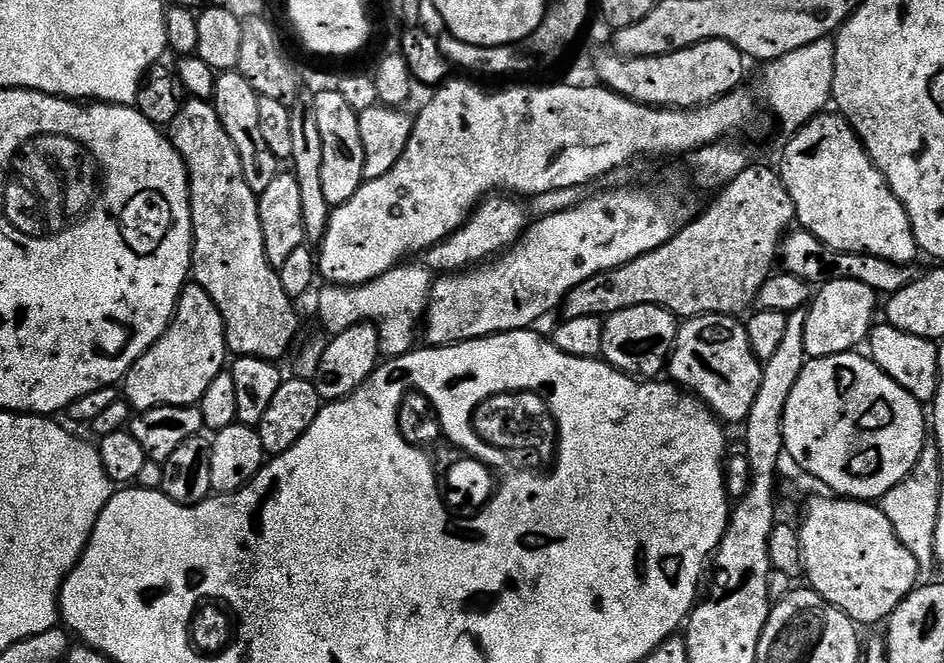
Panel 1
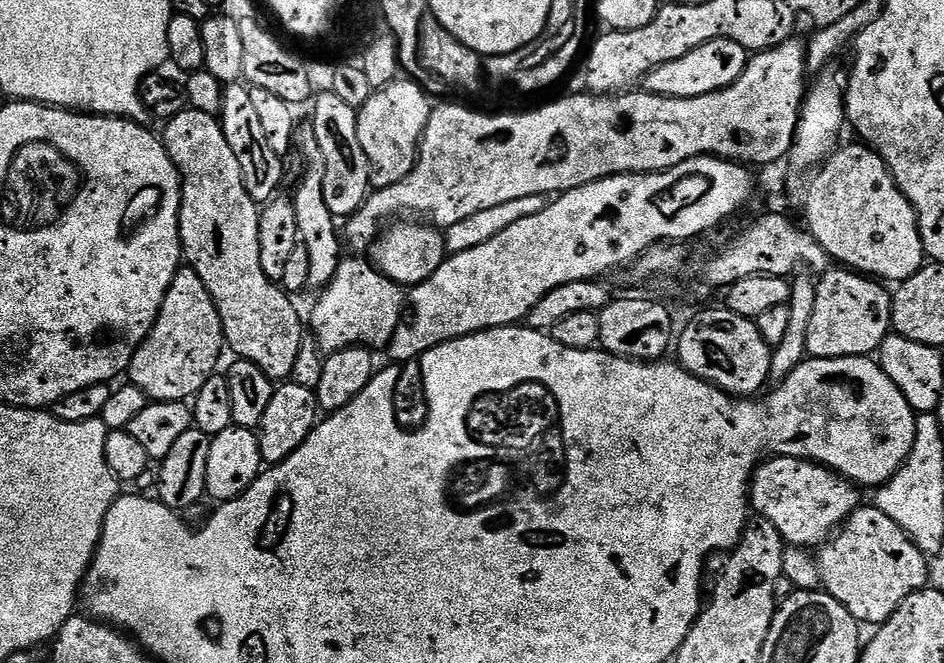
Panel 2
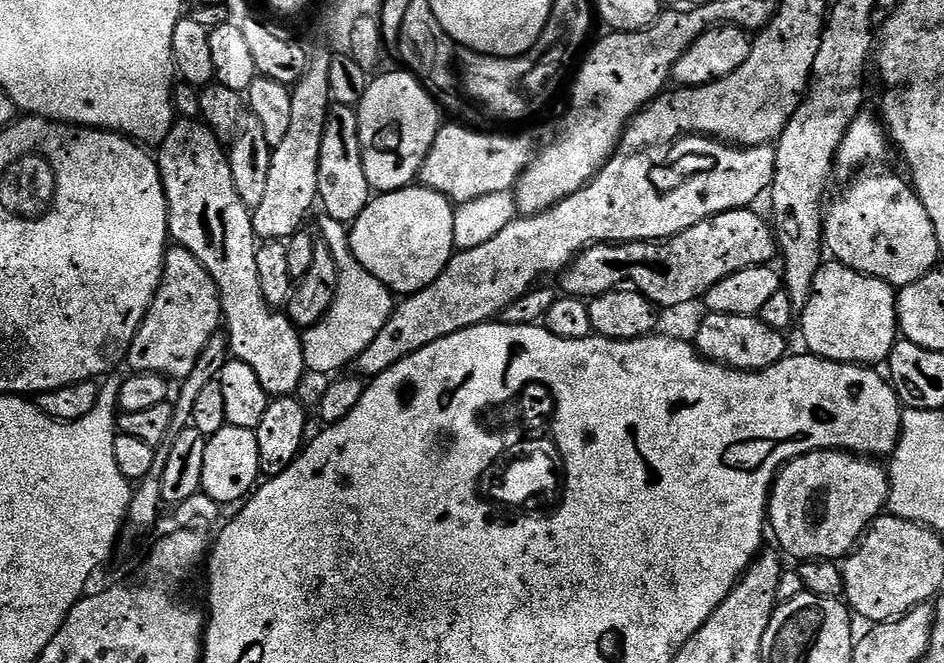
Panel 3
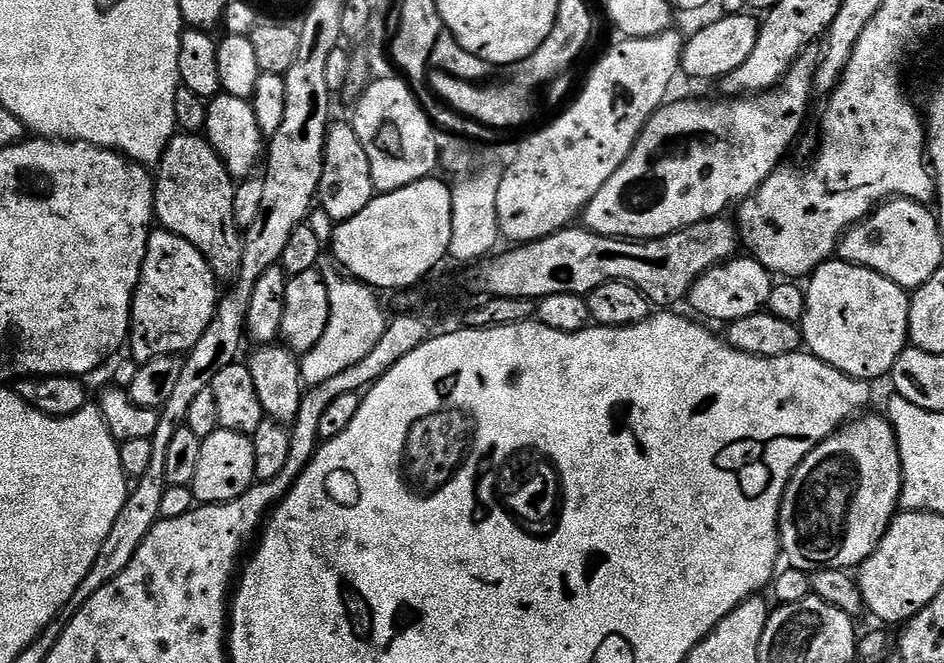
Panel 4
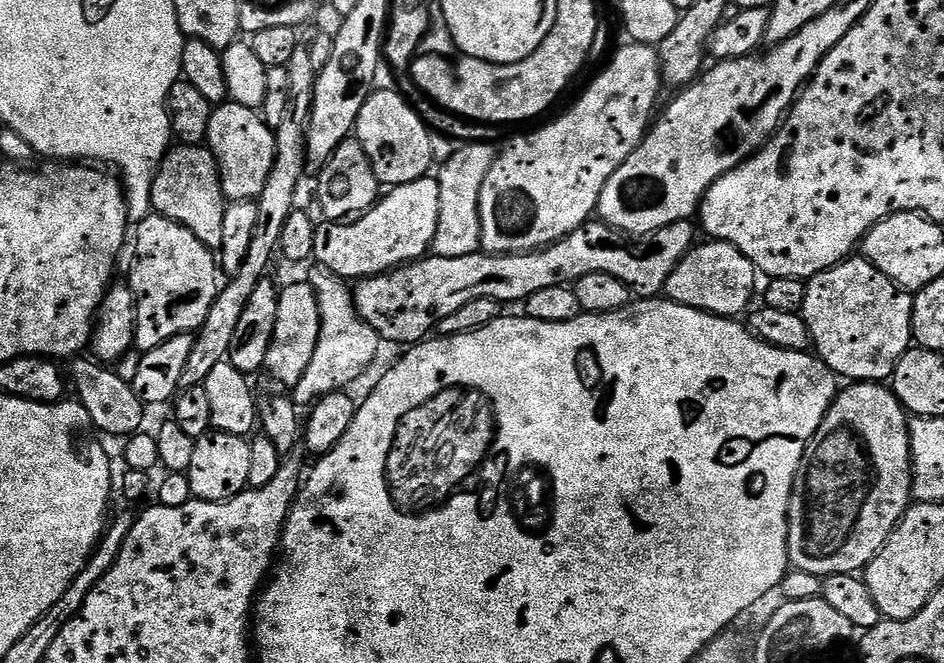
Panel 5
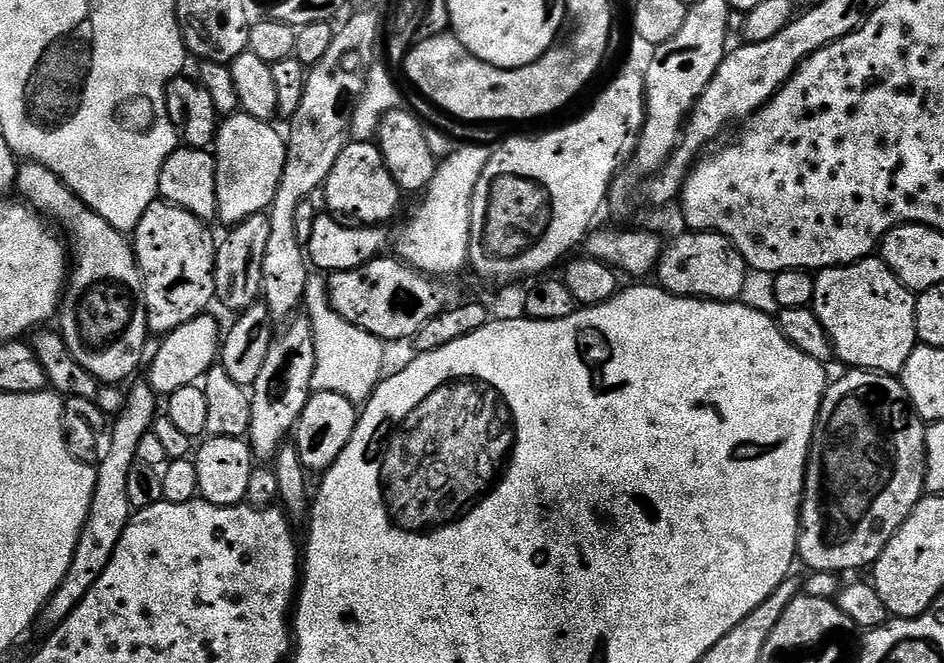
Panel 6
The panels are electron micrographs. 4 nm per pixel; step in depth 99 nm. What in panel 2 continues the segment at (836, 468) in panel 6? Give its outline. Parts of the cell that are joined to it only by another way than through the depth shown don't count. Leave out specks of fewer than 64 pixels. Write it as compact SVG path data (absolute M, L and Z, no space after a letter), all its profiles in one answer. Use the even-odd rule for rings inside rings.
M773 456L767 462L761 463L752 476L750 508L757 517L774 522L774 527L778 534L782 534L785 545L812 550L823 545L861 507L860 492L861 489L851 480L844 479L839 472L833 472L823 464L813 464L811 460L799 460L793 456Z

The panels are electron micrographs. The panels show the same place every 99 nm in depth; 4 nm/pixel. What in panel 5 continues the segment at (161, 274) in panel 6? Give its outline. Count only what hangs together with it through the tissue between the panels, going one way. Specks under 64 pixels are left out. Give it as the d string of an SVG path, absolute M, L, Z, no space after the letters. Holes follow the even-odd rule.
M150 214L134 228L136 257L132 260L130 287L136 295L135 347L141 353L162 346L175 336L195 333L206 322L210 306L214 306L218 283L218 260L186 226L159 214Z

